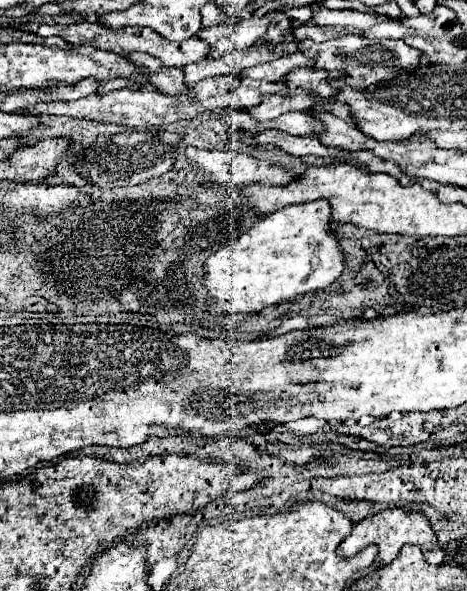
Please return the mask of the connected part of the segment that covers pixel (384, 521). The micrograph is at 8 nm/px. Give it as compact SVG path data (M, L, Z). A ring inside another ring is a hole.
M393 507L393 509L385 509L385 511L381 511L381 513L375 513L373 517L365 517L365 519L359 521L359 523L353 527L353 531L343 539L343 543L339 545L337 553L343 555L343 557L353 557L353 555L357 555L363 547L373 545L373 543L379 547L379 561L381 561L383 565L391 563L391 561L397 557L399 549L401 549L403 545L407 545L407 543L421 545L425 559L427 559L429 563L433 563L433 565L439 565L439 563L443 563L443 559L445 559L445 551L443 551L441 545L437 543L437 535L435 535L435 531L431 529L429 519L427 519L423 513L419 513L419 511L407 511L407 509L401 509L401 507Z

